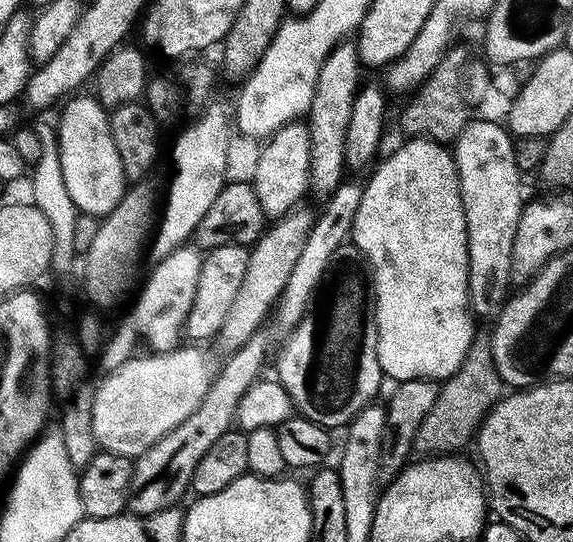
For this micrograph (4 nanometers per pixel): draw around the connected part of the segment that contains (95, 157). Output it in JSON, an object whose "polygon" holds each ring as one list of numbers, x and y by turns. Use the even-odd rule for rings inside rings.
{"polygon":[[74,95,64,101,61,121,56,121,57,149,63,166,63,182,71,193,78,213,104,218,119,206,127,191,127,179,123,162,116,150,112,128,109,125,110,113,100,103,96,95]]}

